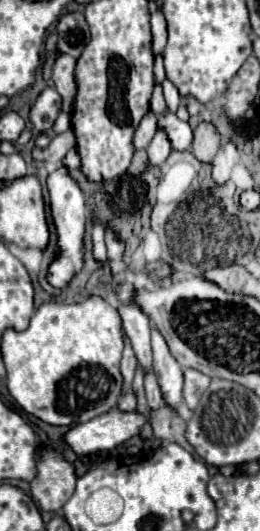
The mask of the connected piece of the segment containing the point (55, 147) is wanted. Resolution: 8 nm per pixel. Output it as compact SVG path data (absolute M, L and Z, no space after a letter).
M68 129L66 133L56 135L56 137L50 141L48 147L44 147L44 149L34 149L34 159L58 167L58 165L62 163L64 155L66 155L72 147L76 147L76 133L74 133L74 129Z

